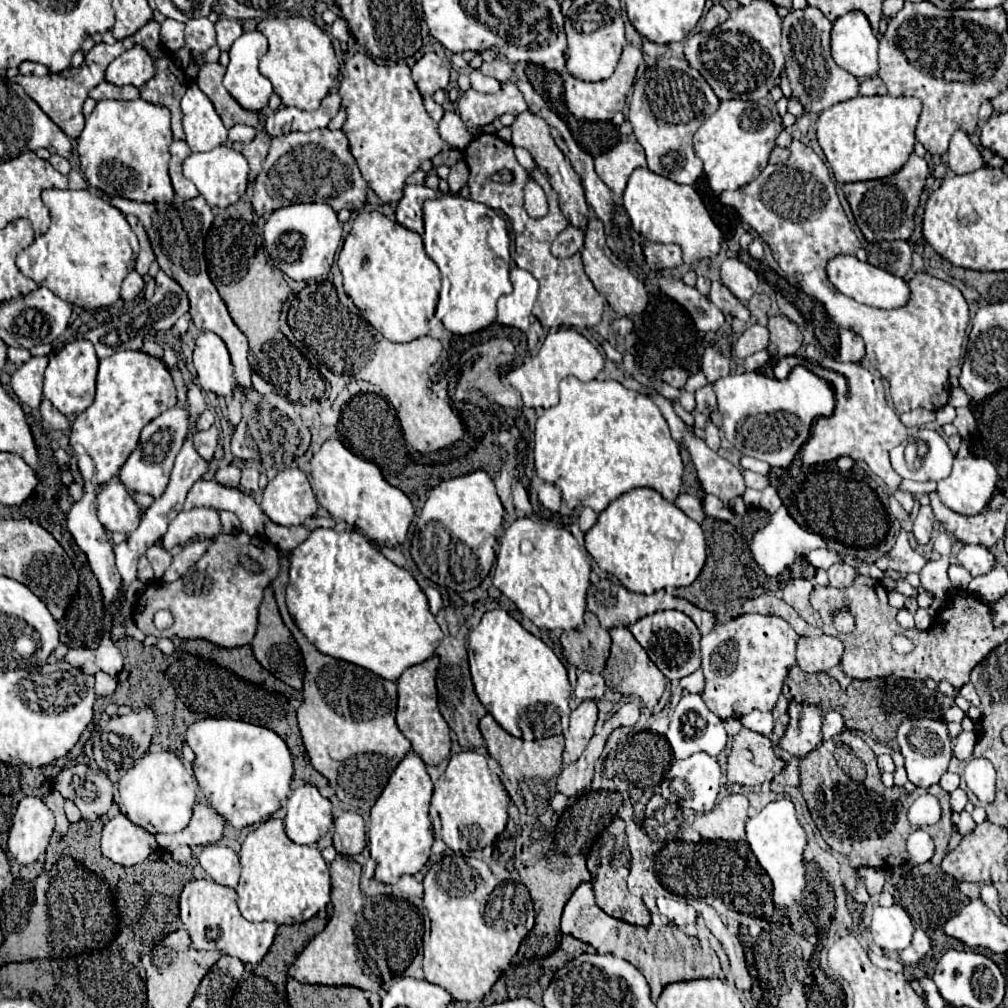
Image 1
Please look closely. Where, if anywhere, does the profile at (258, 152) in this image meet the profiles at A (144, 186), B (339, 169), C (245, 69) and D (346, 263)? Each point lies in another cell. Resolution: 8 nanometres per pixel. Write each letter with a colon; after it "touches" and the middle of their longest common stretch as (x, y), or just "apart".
A: apart
B: touches (264, 158)
C: apart
D: apart

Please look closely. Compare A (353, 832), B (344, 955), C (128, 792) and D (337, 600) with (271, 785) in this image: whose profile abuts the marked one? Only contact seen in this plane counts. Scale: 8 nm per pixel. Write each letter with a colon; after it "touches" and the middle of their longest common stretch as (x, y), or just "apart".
A: apart
B: apart
C: touches (196, 780)
D: apart

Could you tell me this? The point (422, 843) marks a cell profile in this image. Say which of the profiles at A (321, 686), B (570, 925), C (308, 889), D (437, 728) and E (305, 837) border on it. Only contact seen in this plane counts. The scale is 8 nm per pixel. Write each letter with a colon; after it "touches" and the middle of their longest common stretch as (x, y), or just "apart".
A: touches (388, 779)
B: apart
C: apart
D: touches (420, 758)
E: apart

